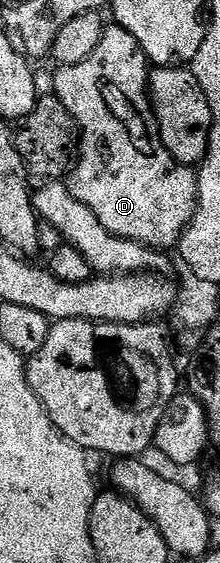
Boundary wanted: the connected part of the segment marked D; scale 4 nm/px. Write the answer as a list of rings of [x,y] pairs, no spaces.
[[[118,25],[105,26],[102,41],[98,41],[98,49],[94,49],[94,53],[90,53],[90,57],[86,57],[86,61],[82,61],[73,67],[65,67],[57,70],[57,72],[54,94],[56,98],[62,101],[62,105],[66,105],[66,109],[72,114],[73,119],[76,120],[76,126],[79,128],[78,158],[75,160],[74,166],[71,168],[70,178],[66,183],[68,190],[72,192],[75,199],[85,203],[85,205],[95,213],[98,217],[98,221],[112,235],[117,235],[123,239],[129,239],[135,243],[142,243],[145,247],[153,249],[168,249],[164,247],[175,248],[177,244],[179,244],[180,239],[184,236],[184,231],[190,224],[192,224],[192,218],[196,212],[198,175],[193,168],[183,167],[182,164],[176,161],[173,155],[169,155],[168,152],[163,150],[160,146],[160,136],[154,130],[153,120],[150,118],[149,112],[146,110],[145,99],[148,96],[150,64],[147,57],[144,55],[144,51],[140,48],[140,42],[138,42],[129,31],[122,29]]]

